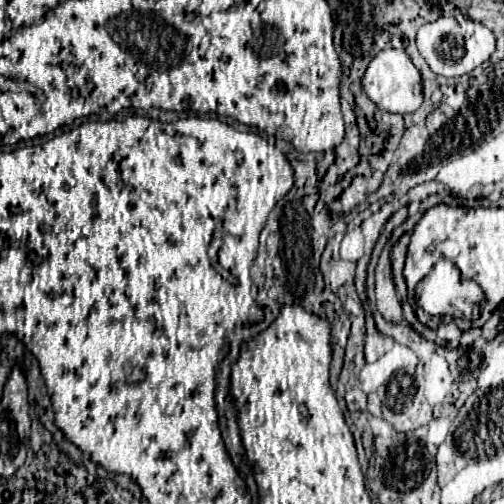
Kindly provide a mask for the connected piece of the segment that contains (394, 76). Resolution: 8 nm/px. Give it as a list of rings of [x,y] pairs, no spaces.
[[[384,49],[380,51],[368,65],[364,75],[364,93],[376,103],[380,111],[388,113],[414,113],[420,109],[424,101],[422,93],[422,75],[410,61],[404,49]]]

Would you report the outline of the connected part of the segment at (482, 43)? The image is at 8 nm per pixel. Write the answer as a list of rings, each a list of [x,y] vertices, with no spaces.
[[[440,17],[434,23],[422,25],[416,43],[420,55],[426,59],[430,69],[444,77],[460,77],[464,73],[474,71],[476,67],[486,63],[490,55],[496,51],[496,37],[488,27],[474,21],[460,27],[454,17]]]

